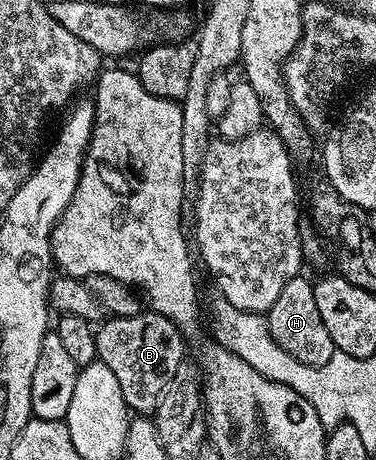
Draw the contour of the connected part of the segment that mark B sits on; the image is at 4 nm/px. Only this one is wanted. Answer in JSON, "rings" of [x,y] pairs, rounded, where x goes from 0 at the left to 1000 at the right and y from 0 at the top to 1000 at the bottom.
{"rings":[[[399,674],[351,687],[295,687],[261,707],[261,789],[290,796],[322,839],[322,865],[359,900],[407,900],[449,839],[460,813],[489,791],[489,724],[449,691]]]}

